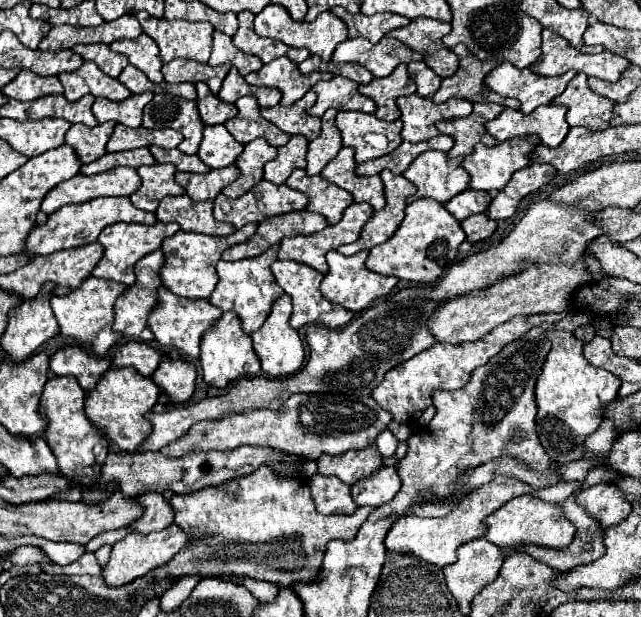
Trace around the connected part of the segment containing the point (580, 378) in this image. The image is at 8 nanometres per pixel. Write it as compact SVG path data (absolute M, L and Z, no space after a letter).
M549 330L544 336L552 343L552 349L546 356L542 374L536 382L536 432L550 460L558 462L560 466L566 466L584 458L584 440L598 430L604 418L604 408L608 408L608 404L612 404L612 400L618 398L620 378L604 368L594 368L582 354L584 343L577 340L572 332Z

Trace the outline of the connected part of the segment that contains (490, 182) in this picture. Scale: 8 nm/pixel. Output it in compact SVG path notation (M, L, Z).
M536 135L514 138L492 148L476 144L474 152L462 160L462 168L470 174L470 188L502 190L516 170L528 166L528 154L538 144L540 138Z

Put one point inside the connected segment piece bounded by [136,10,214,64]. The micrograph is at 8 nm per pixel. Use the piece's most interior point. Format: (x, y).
(177, 39)

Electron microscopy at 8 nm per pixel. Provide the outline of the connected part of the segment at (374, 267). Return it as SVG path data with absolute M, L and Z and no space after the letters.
M422 198L414 200L406 206L406 216L394 236L386 240L384 244L378 244L370 250L366 266L368 270L384 276L396 276L410 282L422 282L422 284L434 284L456 260L458 246L466 240L464 230L460 228L460 222L450 216L450 212L436 200Z

